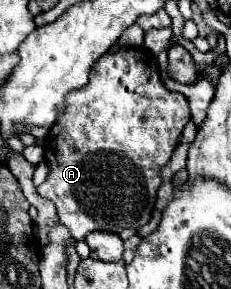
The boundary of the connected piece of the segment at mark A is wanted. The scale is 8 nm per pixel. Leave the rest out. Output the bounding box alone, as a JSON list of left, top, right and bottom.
[38,47,190,241]

